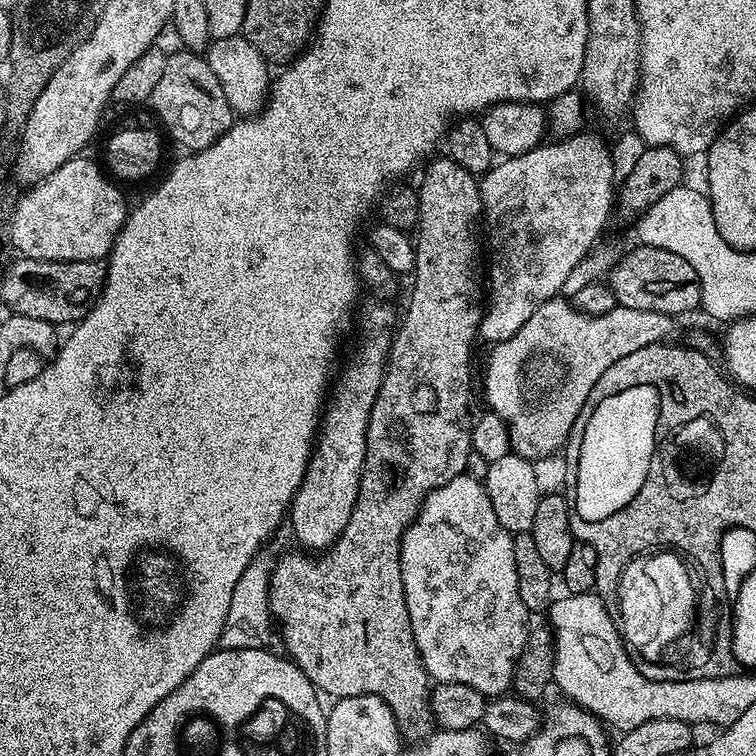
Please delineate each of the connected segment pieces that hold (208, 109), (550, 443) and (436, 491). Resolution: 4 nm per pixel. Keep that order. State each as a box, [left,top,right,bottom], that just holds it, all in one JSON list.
[[150,50,234,152],[484,298,674,462],[400,474,530,698]]

